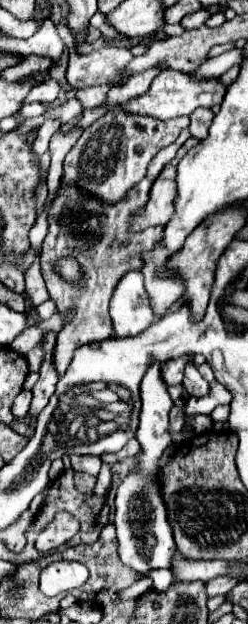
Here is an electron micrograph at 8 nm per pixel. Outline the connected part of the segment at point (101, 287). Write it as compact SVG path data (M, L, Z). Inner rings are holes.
M185 128L170 147L164 147L162 151L158 151L158 155L154 155L154 159L148 165L146 177L140 183L136 183L126 193L126 197L118 203L106 205L104 201L100 201L98 197L80 189L78 185L60 183L56 197L48 209L48 235L44 239L42 255L40 255L42 275L44 275L46 287L50 291L50 297L58 305L58 311L66 311L72 305L76 305L78 313L76 313L74 321L64 325L64 329L58 333L58 339L56 339L54 361L56 361L58 375L64 375L64 371L68 369L68 365L72 361L74 351L80 345L92 343L92 341L102 341L112 335L112 321L108 315L108 305L110 305L114 287L120 283L122 275L126 275L128 271L134 271L138 267L138 263L142 263L140 251L148 251L152 247L152 243L162 237L162 227L150 227L140 233L130 231L130 215L134 211L138 211L142 207L142 203L146 203L150 185L154 183L154 179L158 177L162 167L176 157L176 151L184 145L184 141L187 141L188 137L190 137L190 131ZM68 255L74 257L82 269L80 285L62 277L56 271L56 263Z

